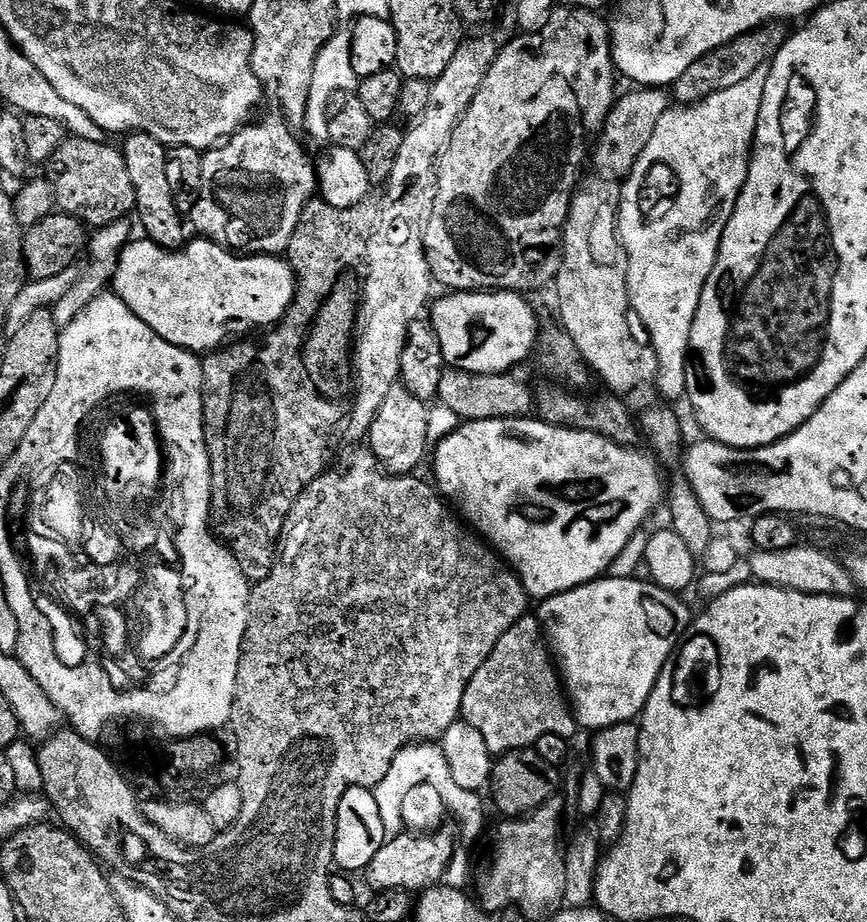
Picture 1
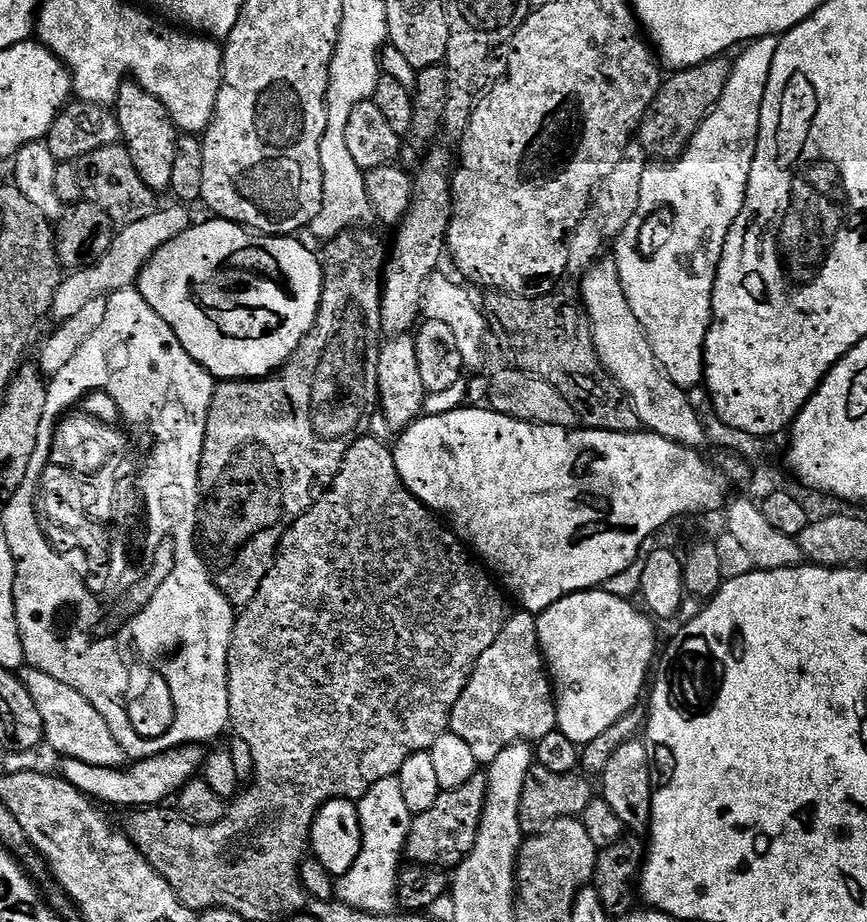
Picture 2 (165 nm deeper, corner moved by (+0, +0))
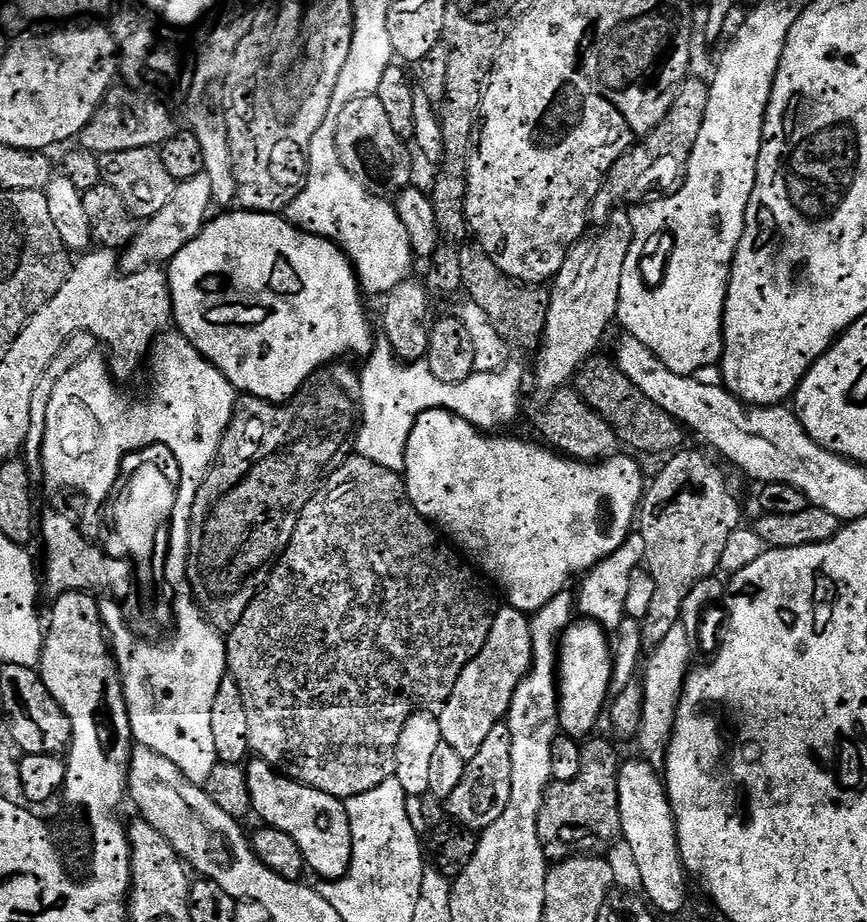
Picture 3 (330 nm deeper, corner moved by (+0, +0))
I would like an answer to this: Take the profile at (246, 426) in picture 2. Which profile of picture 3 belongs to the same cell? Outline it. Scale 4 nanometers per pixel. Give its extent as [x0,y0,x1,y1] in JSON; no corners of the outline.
[188,362,363,630]

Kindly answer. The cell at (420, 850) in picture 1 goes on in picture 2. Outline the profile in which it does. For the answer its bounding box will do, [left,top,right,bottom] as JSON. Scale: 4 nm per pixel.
[406,770,488,870]

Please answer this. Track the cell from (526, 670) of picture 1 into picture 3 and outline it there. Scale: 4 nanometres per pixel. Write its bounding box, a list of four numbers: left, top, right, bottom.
[439,606,532,762]

